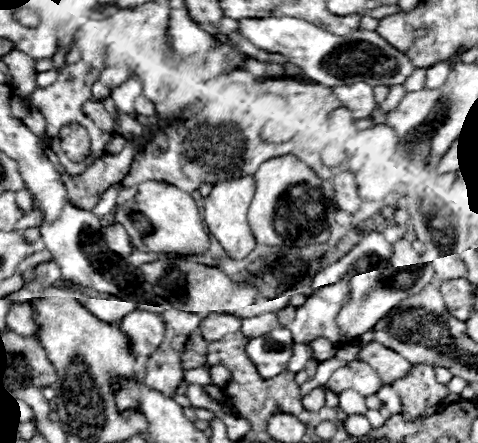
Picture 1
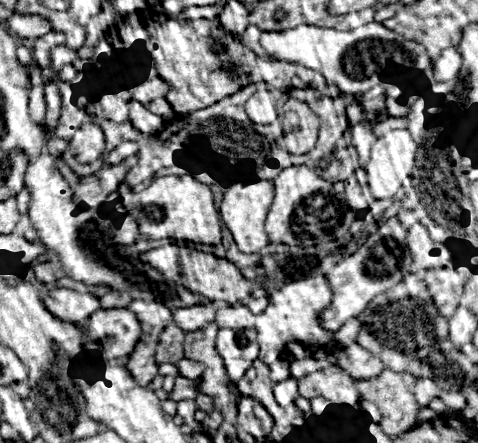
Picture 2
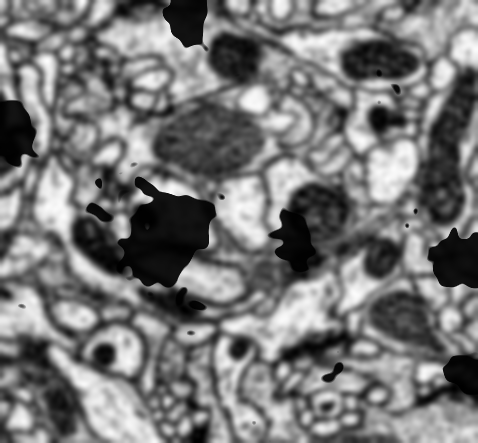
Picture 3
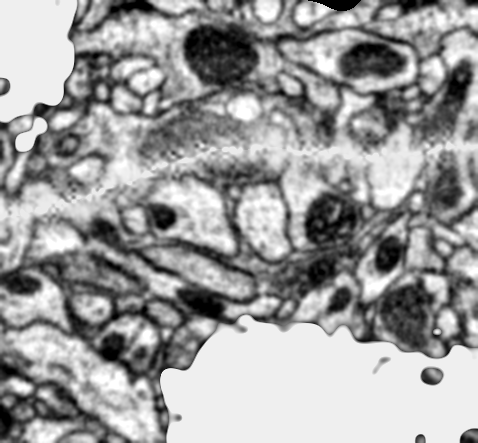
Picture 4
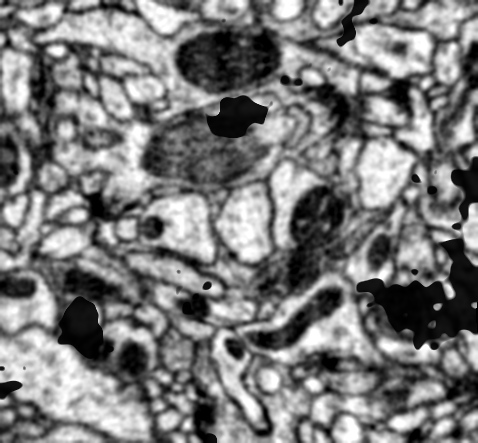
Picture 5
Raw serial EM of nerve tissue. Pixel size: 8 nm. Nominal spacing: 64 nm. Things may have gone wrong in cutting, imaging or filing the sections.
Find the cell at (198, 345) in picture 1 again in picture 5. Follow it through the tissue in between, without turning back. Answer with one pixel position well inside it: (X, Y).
(178, 352)

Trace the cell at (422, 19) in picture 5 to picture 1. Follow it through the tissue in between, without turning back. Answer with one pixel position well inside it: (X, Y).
(460, 13)

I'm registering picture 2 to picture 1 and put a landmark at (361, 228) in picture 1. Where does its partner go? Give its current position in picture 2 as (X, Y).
(375, 220)

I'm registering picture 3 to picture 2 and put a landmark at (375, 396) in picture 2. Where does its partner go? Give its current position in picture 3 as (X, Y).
(375, 378)

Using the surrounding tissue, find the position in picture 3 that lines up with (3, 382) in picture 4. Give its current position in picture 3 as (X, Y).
(0, 391)

